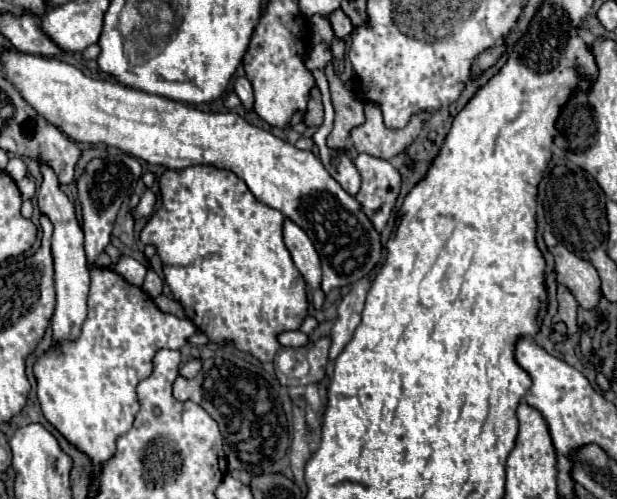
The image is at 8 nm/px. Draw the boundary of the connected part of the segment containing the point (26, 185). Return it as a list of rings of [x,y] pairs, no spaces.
[[[24,177],[17,186],[23,200],[31,200],[36,195],[36,185],[30,177]]]

